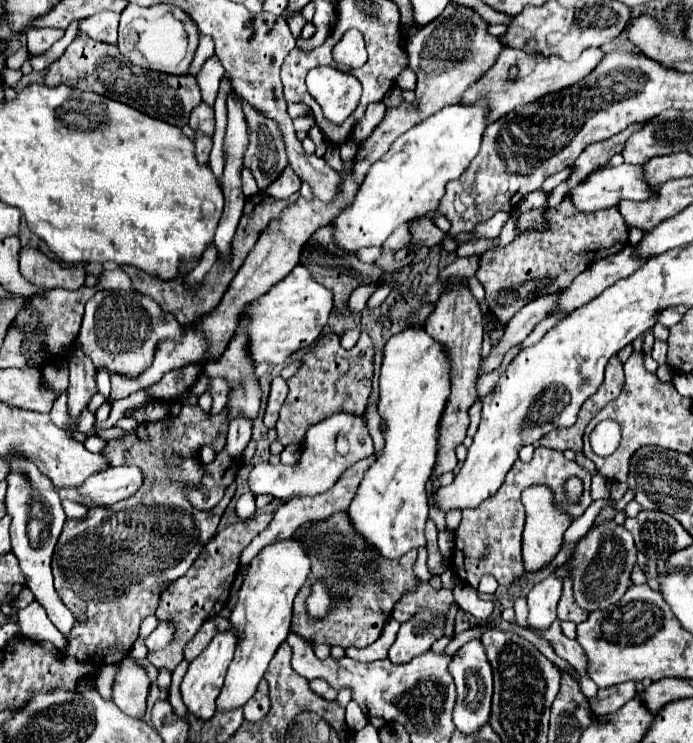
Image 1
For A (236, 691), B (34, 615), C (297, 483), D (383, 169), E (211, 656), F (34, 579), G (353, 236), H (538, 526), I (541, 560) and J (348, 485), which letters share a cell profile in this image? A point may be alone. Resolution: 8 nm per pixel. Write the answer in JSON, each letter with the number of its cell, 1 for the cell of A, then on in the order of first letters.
{"A":1,"B":2,"C":3,"D":4,"E":5,"F":6,"G":4,"H":7,"I":7,"J":8}

